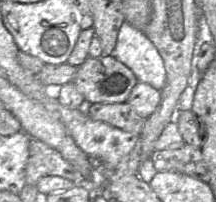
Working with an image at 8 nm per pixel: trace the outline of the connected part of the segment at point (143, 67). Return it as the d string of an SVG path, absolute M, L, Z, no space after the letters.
M126 20L121 25L111 55L130 68L138 82L147 83L159 91L164 88L166 70L159 51L143 31Z

